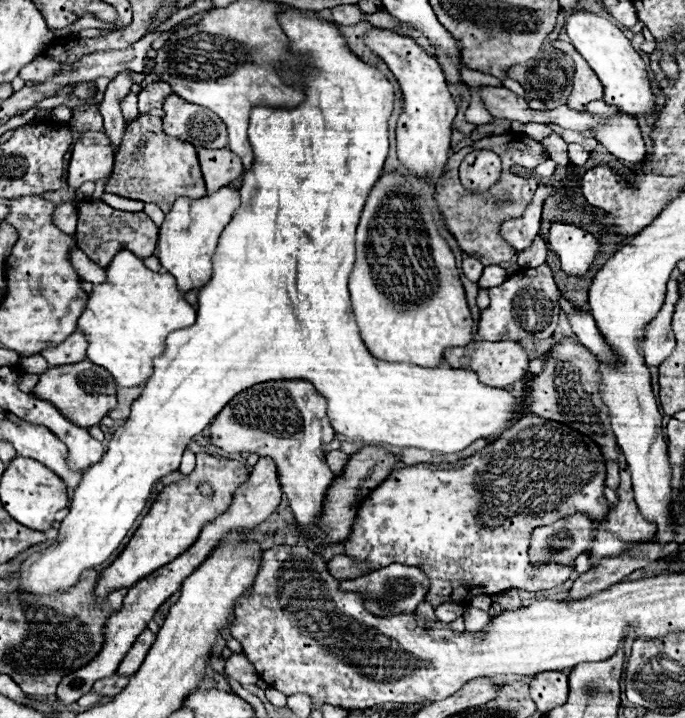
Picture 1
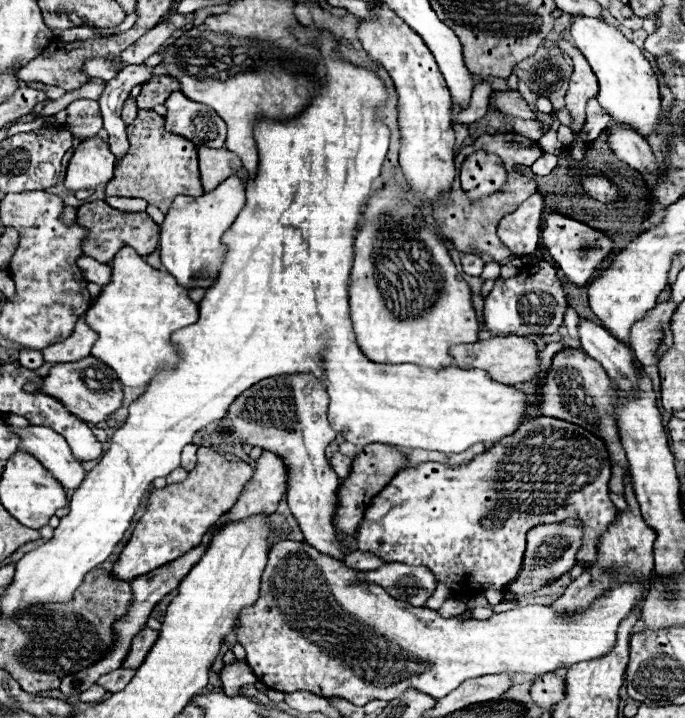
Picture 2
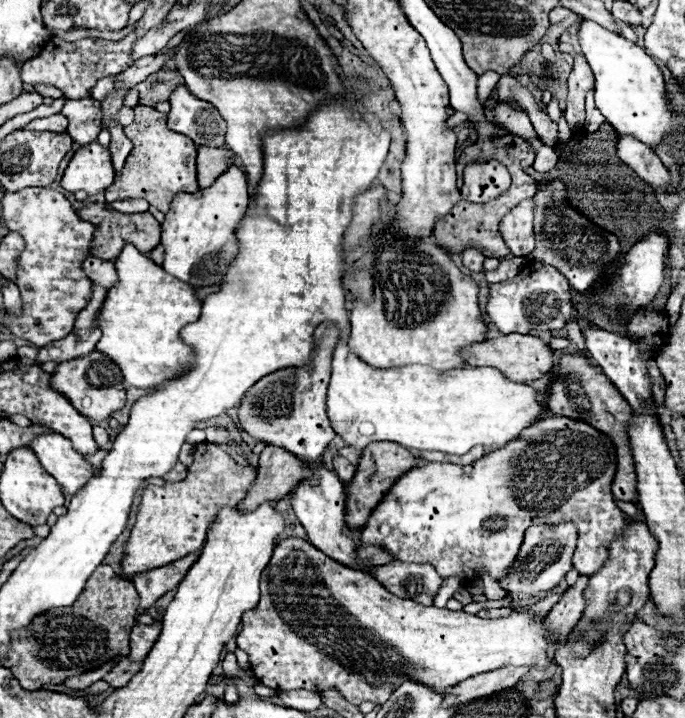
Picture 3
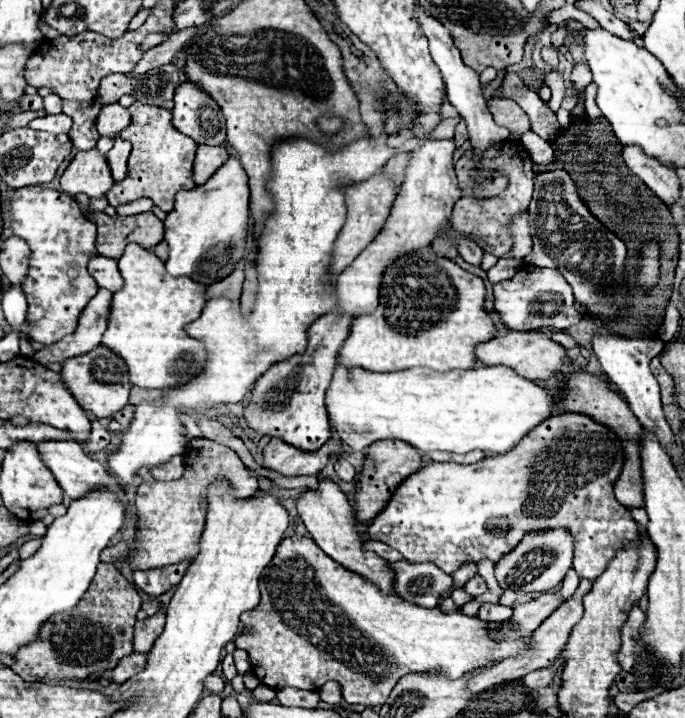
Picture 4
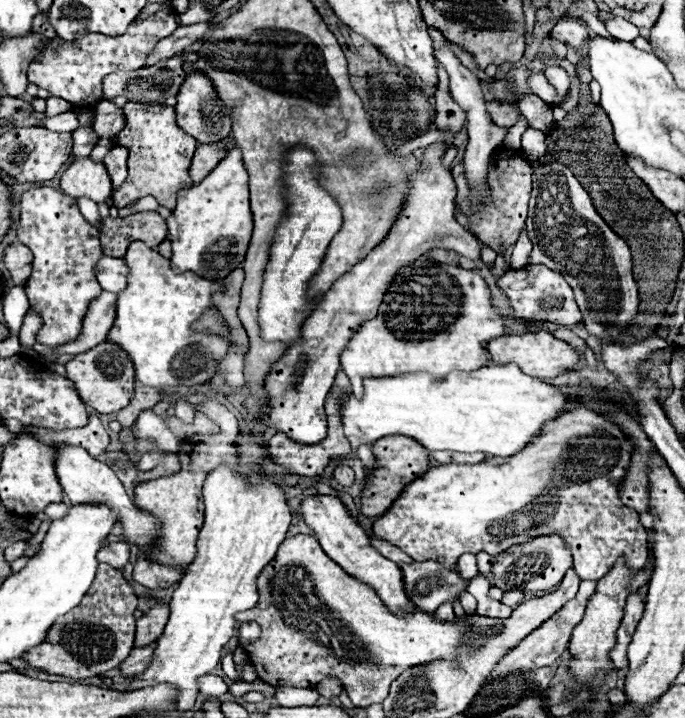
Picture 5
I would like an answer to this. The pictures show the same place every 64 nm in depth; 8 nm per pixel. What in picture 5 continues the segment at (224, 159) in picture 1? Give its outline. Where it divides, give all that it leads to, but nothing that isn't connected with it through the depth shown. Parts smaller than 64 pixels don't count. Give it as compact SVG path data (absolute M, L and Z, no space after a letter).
M198 144L196 154L192 158L192 166L190 166L190 176L194 180L194 184L200 184L208 172L212 172L212 168L216 168L216 164L220 164L220 160L224 160L224 156L228 154L226 148L222 148L224 144Z

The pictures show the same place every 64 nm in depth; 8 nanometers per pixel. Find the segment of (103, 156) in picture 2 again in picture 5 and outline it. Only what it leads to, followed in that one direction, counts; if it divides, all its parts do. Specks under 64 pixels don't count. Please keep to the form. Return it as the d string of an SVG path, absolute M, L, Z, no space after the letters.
M92 158L74 160L60 178L60 188L72 198L88 196L94 202L106 202L112 194L112 182L104 162Z

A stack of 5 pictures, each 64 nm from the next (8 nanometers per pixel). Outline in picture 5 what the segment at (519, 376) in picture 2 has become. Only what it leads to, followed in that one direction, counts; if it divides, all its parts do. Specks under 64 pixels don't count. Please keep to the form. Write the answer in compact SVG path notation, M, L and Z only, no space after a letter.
M526 332L526 334L506 334L500 338L494 338L484 344L484 350L488 352L490 360L496 364L518 364L518 368L534 378L556 378L564 374L566 370L572 370L578 362L578 354L572 346L568 346L562 340L556 340L550 332Z

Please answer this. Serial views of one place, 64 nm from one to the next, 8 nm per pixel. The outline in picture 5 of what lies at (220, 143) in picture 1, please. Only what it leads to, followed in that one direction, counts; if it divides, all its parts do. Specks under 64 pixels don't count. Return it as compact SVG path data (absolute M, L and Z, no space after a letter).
M190 74L180 86L176 104L176 124L200 144L214 144L230 134L230 118L226 114L226 106L220 102L216 92L212 92L212 82L206 80L204 74Z

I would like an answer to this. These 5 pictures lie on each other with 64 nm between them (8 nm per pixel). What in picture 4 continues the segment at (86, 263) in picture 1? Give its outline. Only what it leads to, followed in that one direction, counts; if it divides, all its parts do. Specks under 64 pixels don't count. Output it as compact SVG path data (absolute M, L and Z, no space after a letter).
M96 256L88 262L88 272L100 288L106 288L110 292L116 292L122 288L122 276L118 270L118 260Z

